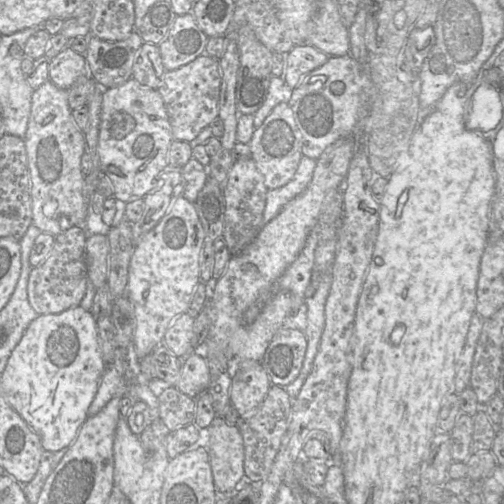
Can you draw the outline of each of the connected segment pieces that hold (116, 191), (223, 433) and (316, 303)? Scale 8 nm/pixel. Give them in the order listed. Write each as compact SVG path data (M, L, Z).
M134 78L117 87L103 89L98 155L101 172L110 180L113 188L112 198L128 203L144 198L152 191L157 176L169 167L168 151L172 141L169 117L158 89L141 85Z
M216 416L209 427L208 454L214 485L218 493L232 494L242 484L244 473L244 445L236 425L229 425L223 417Z
M331 272L319 276L314 294L305 300L307 306L307 326L304 331L307 348L301 370L296 379L284 387L291 399L295 399L311 372L325 324L325 303L332 283Z

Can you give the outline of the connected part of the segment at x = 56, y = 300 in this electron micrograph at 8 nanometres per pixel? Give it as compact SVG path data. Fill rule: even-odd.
M74 226L55 236L53 248L48 257L33 267L28 280L28 299L39 314L58 314L79 306L88 285L86 264L86 240L89 234L83 226Z

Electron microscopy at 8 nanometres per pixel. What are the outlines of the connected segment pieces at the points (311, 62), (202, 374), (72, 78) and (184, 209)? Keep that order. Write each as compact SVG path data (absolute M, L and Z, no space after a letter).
M310 44L294 46L285 55L283 79L286 85L291 89L295 88L303 76L322 66L328 58L327 54Z
M194 352L182 359L180 376L173 387L196 399L199 394L207 391L209 380L209 369L205 359Z
M66 46L49 63L49 80L60 89L68 90L76 80L87 72L84 54Z
M179 196L168 213L135 245L128 267L127 296L135 314L133 346L139 359L151 354L174 319L188 311L200 282L199 256L204 240L194 204Z

